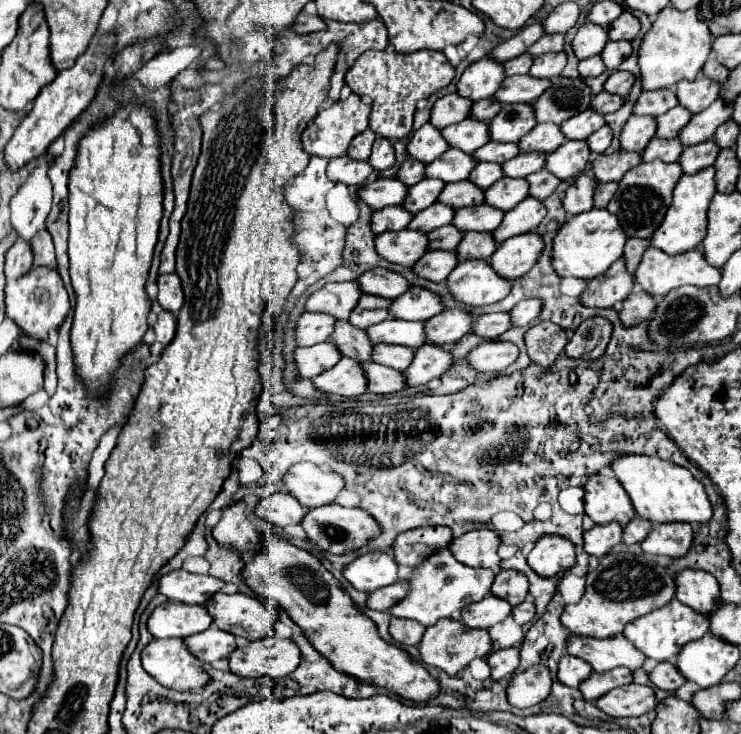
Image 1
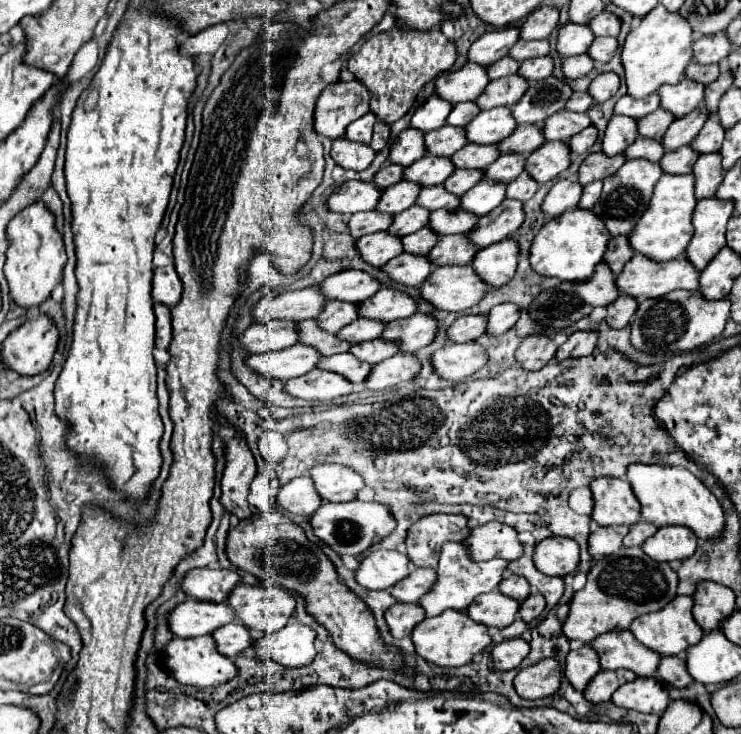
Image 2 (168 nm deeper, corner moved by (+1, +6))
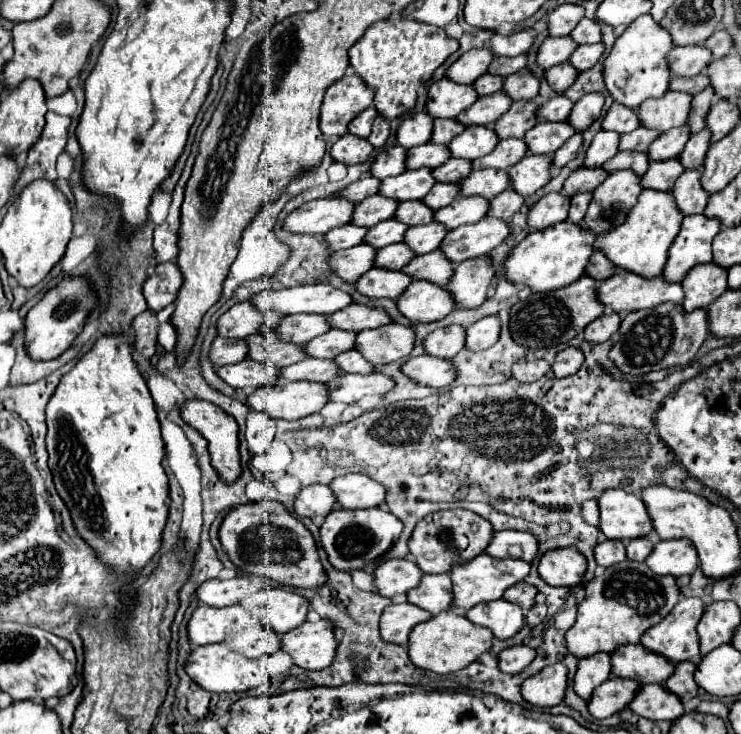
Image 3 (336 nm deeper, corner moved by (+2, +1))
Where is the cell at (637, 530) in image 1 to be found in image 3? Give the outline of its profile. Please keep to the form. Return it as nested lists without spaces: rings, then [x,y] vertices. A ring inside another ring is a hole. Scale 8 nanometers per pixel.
[[[648,537],[632,539],[632,541],[628,541],[626,551],[628,551],[628,559],[632,559],[632,561],[644,561],[650,555],[650,551],[652,551],[652,541]]]

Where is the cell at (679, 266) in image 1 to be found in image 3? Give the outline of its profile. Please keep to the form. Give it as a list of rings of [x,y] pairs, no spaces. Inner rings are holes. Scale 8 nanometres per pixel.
[[[622,269],[598,285],[598,299],[614,313],[624,315],[664,301],[682,303],[684,289],[680,283],[670,283],[662,275],[646,279]]]

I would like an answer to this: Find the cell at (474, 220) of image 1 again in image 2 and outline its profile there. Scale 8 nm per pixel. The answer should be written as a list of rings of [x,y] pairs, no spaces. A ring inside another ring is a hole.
[[[435,210],[431,212],[431,222],[427,224],[433,232],[439,232],[439,236],[447,234],[467,234],[479,216],[471,216],[471,212],[447,212],[447,210]]]

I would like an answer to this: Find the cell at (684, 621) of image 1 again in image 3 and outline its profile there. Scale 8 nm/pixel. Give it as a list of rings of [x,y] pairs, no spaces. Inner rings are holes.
[[[684,597],[666,615],[666,619],[656,623],[642,635],[640,643],[646,649],[650,649],[674,663],[698,661],[700,643],[698,643],[698,635],[696,635],[696,625],[698,625],[702,613],[704,613],[704,603],[700,599]]]

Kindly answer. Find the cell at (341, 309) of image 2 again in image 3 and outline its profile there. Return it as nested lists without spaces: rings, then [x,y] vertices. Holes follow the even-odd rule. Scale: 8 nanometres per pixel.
[[[296,313],[286,317],[278,329],[266,329],[262,327],[262,333],[280,333],[280,337],[284,341],[292,341],[292,343],[308,343],[314,337],[330,331],[330,321],[326,315],[320,313]]]

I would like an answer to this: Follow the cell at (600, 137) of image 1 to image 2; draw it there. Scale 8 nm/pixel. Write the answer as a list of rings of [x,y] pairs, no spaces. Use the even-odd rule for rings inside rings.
[[[587,126],[583,132],[575,134],[575,136],[569,140],[569,148],[571,148],[571,152],[575,152],[575,154],[583,154],[583,152],[587,152],[587,150],[593,146],[595,138],[597,138],[597,128],[595,128],[595,126]]]

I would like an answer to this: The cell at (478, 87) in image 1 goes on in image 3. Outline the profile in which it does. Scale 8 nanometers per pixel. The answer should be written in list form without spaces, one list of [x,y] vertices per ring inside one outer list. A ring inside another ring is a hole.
[[[448,77],[434,81],[428,89],[426,109],[432,117],[458,117],[478,99],[474,85],[458,85]]]

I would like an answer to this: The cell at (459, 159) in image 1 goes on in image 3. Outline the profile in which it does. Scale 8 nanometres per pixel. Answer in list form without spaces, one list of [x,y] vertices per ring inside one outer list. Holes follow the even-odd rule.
[[[420,167],[420,169],[408,169],[406,173],[398,177],[388,177],[382,181],[382,195],[408,201],[408,199],[424,199],[430,189],[434,187],[436,179],[432,175],[432,169]]]

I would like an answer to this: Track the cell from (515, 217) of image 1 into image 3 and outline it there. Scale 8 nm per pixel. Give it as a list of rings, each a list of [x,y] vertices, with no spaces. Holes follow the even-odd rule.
[[[484,217],[474,225],[462,225],[450,231],[440,249],[454,263],[484,257],[494,247],[498,247],[510,235],[510,227],[506,221],[498,221],[496,217]]]

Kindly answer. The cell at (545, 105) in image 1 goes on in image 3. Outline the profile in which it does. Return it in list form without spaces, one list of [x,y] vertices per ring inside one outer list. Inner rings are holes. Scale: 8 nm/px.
[[[514,101],[512,107],[494,123],[494,131],[500,139],[520,139],[528,129],[536,125],[538,109],[540,103],[536,101]]]

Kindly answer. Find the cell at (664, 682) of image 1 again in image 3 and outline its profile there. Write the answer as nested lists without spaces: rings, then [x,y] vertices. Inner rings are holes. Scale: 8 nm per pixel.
[[[682,661],[676,665],[674,673],[666,681],[666,687],[674,695],[678,695],[680,701],[688,701],[688,699],[696,697],[698,685],[694,681],[694,669],[696,669],[696,665],[692,661]]]

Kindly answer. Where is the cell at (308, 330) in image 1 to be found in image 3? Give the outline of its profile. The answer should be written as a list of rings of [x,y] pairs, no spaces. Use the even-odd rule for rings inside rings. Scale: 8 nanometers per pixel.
[[[216,337],[210,349],[210,359],[216,367],[228,365],[228,363],[240,363],[246,357],[248,357],[248,343],[244,339]]]

